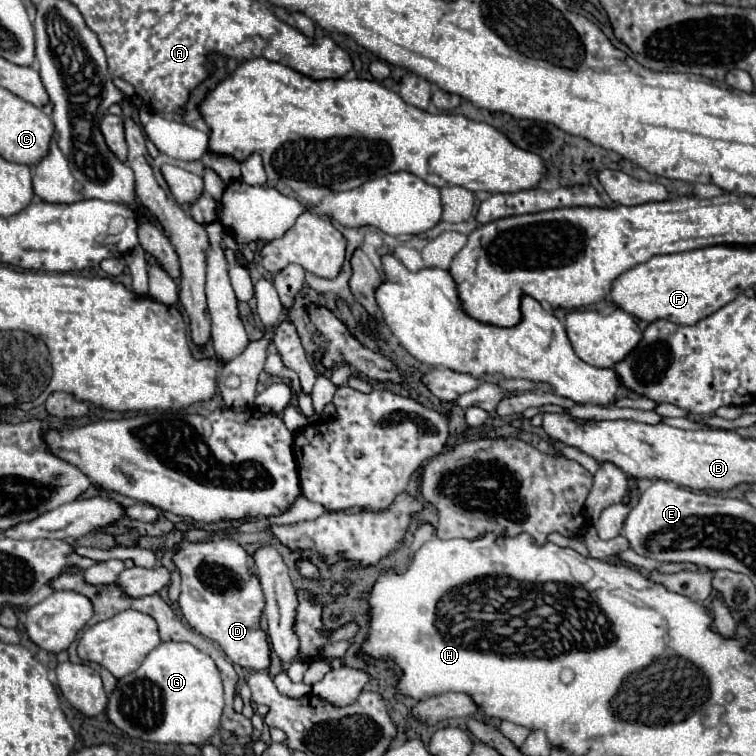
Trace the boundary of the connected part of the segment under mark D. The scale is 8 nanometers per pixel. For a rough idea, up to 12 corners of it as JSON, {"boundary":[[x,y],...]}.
{"boundary":[[234,539],[182,543],[190,627],[232,663],[266,671],[266,599]]}

